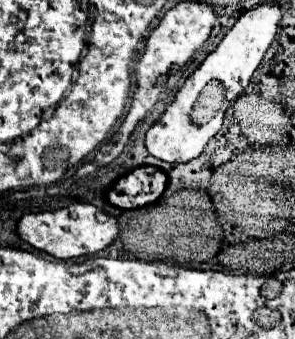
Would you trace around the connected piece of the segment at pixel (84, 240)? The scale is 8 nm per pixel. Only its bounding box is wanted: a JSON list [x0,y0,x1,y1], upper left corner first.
[17,203,119,259]

